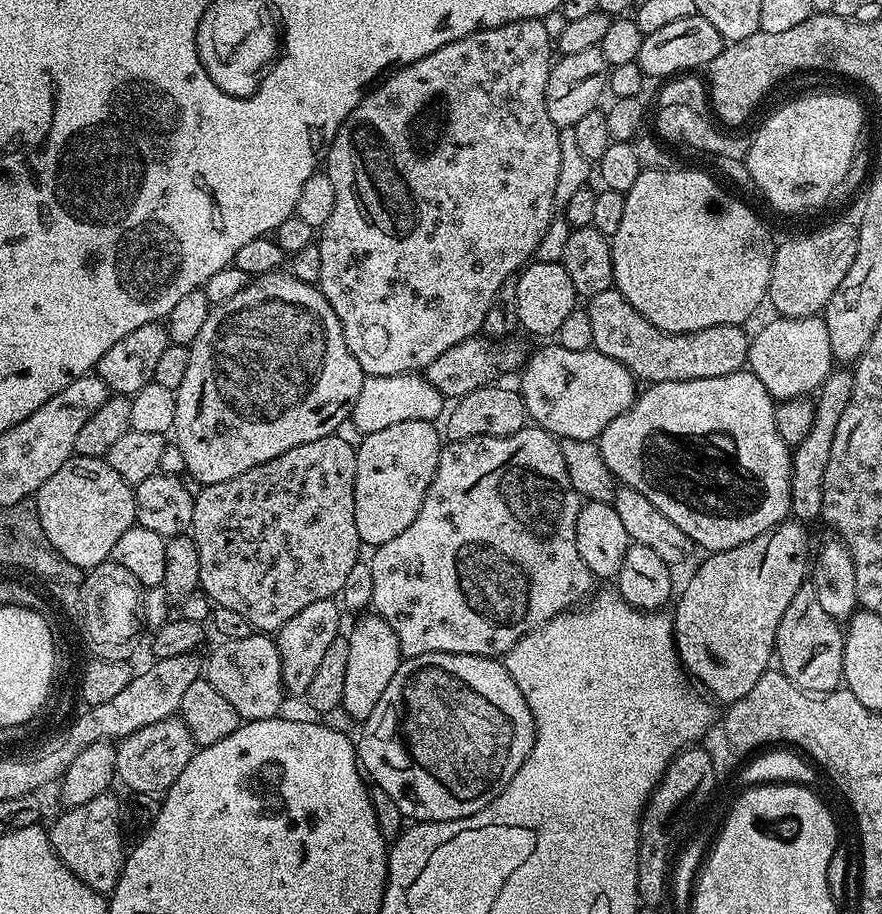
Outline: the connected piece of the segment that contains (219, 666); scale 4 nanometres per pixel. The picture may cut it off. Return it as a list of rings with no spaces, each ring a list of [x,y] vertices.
[[[254,632],[248,638],[230,639],[217,645],[209,660],[206,660],[205,679],[234,706],[245,721],[268,720],[279,715],[286,693],[281,682],[281,655],[275,641],[265,633]]]

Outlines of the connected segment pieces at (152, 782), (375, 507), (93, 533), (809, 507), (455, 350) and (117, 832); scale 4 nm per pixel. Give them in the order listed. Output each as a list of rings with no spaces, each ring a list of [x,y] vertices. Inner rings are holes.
[[[179,715],[167,716],[162,718],[162,722],[142,726],[142,730],[124,737],[115,745],[116,780],[124,783],[132,794],[163,794],[170,786],[174,786],[174,782],[178,782],[178,774],[186,770],[186,762],[190,762],[197,747],[186,722]]]
[[[411,420],[394,422],[394,426],[386,426],[386,430],[378,430],[374,434],[364,436],[361,441],[356,448],[354,526],[358,526],[361,545],[379,546],[390,542],[390,538],[398,538],[398,534],[402,534],[402,530],[406,530],[406,526],[410,526],[410,522],[418,518],[418,510],[426,498],[438,466],[442,432],[433,421]]]
[[[73,454],[44,485],[36,491],[34,497],[36,517],[40,520],[53,550],[68,563],[87,570],[104,563],[111,557],[114,542],[126,534],[136,523],[136,493],[133,485],[124,481],[122,474],[108,465],[107,459],[98,456],[78,456]]]
[[[840,366],[832,371],[821,386],[814,400],[812,426],[807,434],[791,449],[792,454],[792,506],[791,515],[801,522],[821,519],[820,511],[824,495],[822,482],[826,474],[826,462],[830,462],[830,446],[834,442],[834,430],[838,426],[838,418],[846,410],[846,402],[850,402],[850,394],[854,390],[854,375],[847,367]]]
[[[477,334],[463,340],[458,346],[450,346],[450,350],[438,354],[438,358],[434,358],[434,362],[430,362],[427,366],[426,379],[441,396],[459,398],[470,394],[470,390],[485,387],[489,382],[495,381],[492,380],[495,376],[500,376],[503,372],[515,373],[525,360],[526,352],[524,354],[524,348],[516,338],[489,338]]]
[[[111,791],[103,792],[82,806],[61,811],[61,816],[47,829],[48,841],[58,858],[90,890],[110,894],[124,869],[126,859],[126,837],[122,827],[122,800],[112,796]]]

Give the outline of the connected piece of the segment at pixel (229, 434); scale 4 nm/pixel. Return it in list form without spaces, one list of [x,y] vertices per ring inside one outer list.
[[[288,270],[267,272],[265,276],[249,279],[247,286],[238,290],[234,298],[226,298],[226,302],[215,305],[209,311],[202,330],[198,330],[198,338],[194,338],[194,342],[187,347],[189,364],[186,366],[181,385],[175,390],[174,443],[182,450],[182,458],[186,458],[187,475],[193,476],[198,482],[197,485],[200,486],[238,478],[238,474],[246,474],[246,470],[254,466],[262,466],[262,462],[270,462],[286,454],[286,450],[294,446],[302,446],[306,442],[314,442],[318,438],[333,435],[339,429],[336,427],[343,420],[345,423],[351,417],[352,405],[355,404],[366,379],[362,366],[358,366],[358,358],[354,358],[354,354],[350,354],[346,346],[340,319],[334,314],[330,302],[326,302],[326,298],[320,293],[317,285],[298,282],[298,278],[294,278]]]

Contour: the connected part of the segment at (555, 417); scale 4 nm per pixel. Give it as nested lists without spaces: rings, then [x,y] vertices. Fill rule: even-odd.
[[[555,342],[549,344],[549,348],[540,348],[533,356],[531,353],[519,373],[518,391],[528,411],[528,419],[535,427],[544,428],[557,438],[595,441],[602,430],[606,430],[606,426],[618,418],[618,414],[625,412],[636,401],[638,381],[632,371],[622,366],[622,362],[606,354],[595,350],[575,352],[561,348]]]

